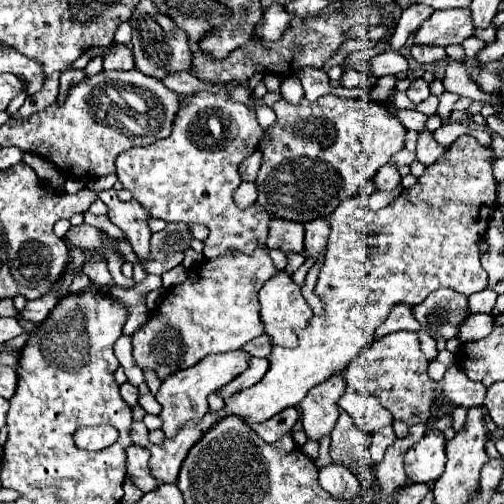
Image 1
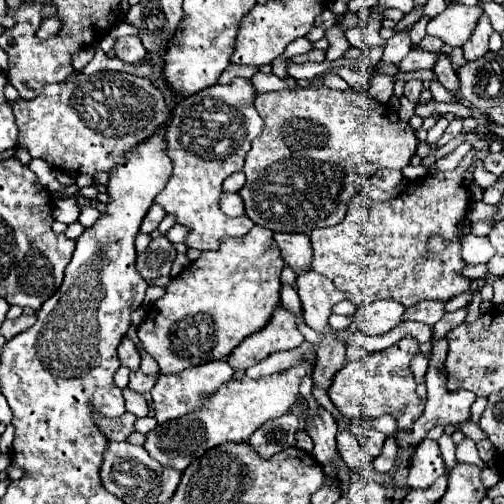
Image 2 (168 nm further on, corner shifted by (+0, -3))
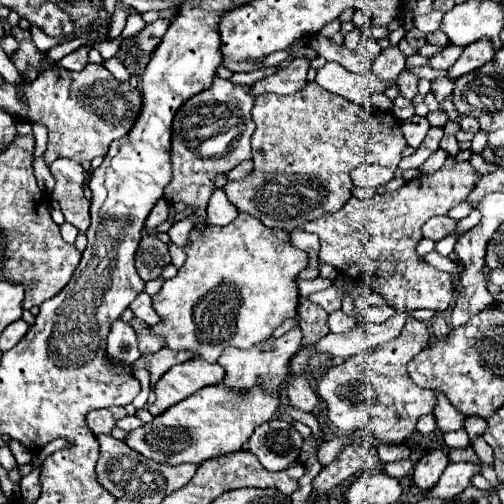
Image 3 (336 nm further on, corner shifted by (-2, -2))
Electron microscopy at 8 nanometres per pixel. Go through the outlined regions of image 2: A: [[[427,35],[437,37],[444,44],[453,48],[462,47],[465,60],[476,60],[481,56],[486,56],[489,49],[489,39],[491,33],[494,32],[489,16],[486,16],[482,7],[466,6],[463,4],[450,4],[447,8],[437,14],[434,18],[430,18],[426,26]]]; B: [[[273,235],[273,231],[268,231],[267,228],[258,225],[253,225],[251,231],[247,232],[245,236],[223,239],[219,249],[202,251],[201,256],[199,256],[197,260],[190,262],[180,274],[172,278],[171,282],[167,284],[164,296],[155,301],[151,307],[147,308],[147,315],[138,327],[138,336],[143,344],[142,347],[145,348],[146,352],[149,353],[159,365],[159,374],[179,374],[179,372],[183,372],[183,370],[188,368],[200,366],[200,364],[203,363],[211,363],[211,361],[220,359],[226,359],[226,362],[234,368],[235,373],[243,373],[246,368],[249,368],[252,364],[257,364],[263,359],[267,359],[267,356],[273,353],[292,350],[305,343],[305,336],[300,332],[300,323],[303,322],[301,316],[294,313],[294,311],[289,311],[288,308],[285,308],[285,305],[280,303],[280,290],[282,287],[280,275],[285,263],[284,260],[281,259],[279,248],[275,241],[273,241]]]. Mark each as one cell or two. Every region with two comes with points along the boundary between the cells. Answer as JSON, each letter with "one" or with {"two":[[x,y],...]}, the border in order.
{"A":{"two":[[484,13],[478,18],[462,46]]},"B":{"two":[[279,302],[270,313],[269,319],[259,329],[249,334],[226,359]]}}

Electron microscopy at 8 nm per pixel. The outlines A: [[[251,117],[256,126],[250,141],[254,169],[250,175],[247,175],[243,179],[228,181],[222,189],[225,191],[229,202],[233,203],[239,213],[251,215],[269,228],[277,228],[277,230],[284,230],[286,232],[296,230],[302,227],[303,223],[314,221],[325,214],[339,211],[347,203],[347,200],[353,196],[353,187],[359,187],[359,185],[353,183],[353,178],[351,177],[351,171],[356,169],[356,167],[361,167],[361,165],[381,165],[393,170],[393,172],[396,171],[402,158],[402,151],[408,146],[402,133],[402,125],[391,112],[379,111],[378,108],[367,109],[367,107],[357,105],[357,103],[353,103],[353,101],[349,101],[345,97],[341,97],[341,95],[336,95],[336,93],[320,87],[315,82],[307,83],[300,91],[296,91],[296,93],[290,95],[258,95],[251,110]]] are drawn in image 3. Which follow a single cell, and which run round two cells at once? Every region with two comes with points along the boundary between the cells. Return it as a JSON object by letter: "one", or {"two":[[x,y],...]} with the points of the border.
{"A":"one"}

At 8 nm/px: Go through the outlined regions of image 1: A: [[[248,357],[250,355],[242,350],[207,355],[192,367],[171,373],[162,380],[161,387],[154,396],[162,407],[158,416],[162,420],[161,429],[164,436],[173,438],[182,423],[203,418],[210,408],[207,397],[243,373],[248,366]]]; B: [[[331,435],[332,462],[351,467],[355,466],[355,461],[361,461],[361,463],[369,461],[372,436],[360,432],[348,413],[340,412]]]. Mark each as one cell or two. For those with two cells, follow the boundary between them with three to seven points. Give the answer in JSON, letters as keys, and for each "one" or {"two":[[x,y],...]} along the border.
{"A":"one","B":"one"}

